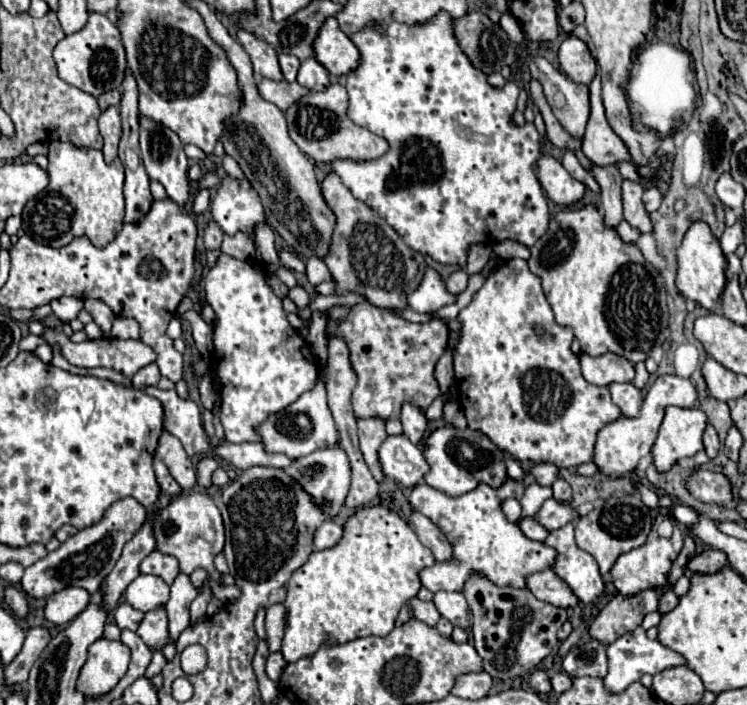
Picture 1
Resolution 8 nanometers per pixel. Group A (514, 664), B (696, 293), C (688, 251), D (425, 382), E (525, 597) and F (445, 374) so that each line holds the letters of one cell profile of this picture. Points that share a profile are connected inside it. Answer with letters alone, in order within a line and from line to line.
A E
B C
D
F

